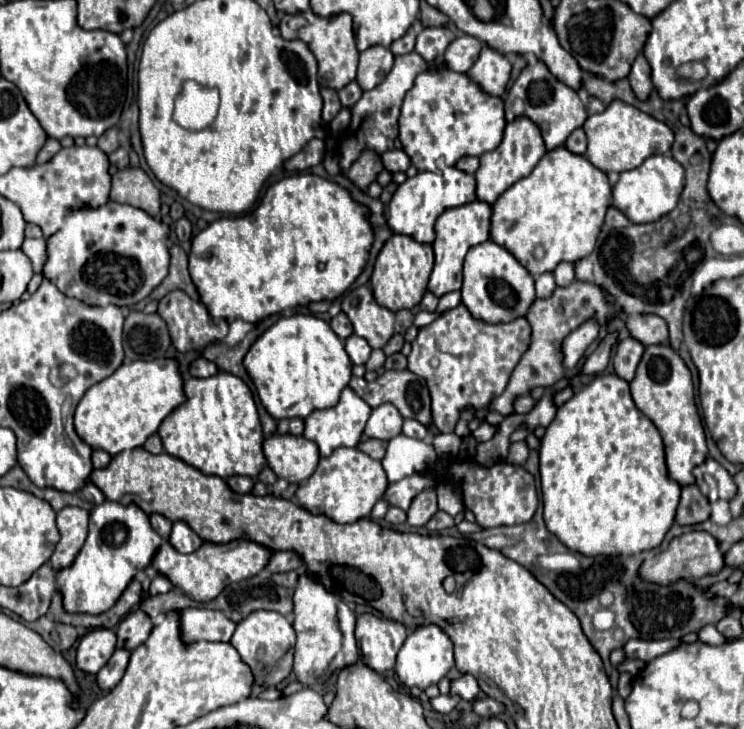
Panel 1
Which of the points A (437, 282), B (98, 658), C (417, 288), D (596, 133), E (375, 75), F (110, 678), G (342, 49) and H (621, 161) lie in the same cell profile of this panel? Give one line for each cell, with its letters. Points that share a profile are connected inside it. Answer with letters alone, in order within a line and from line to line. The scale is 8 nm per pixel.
A
B
C
D H
E
F
G

